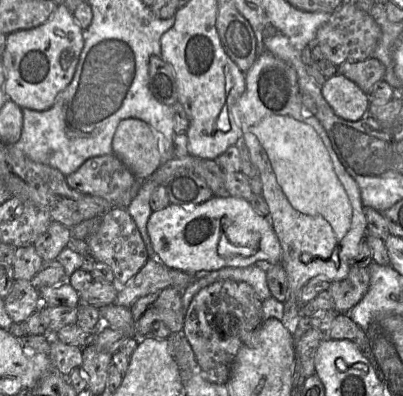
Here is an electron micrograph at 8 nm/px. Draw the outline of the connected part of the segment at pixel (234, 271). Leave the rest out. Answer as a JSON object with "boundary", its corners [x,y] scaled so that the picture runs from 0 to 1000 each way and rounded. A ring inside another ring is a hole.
{"boundary":[[[630,667],[613,674],[561,674],[511,692],[511,710],[519,720],[551,707],[615,715],[645,760],[672,747],[660,707],[658,669]]]}

